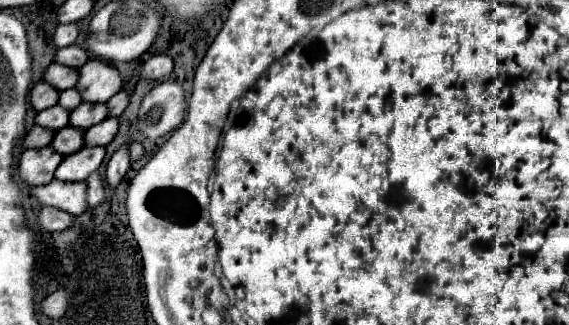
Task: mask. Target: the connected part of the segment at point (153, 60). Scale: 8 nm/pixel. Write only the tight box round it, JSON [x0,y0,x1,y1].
[140,55,174,81]

